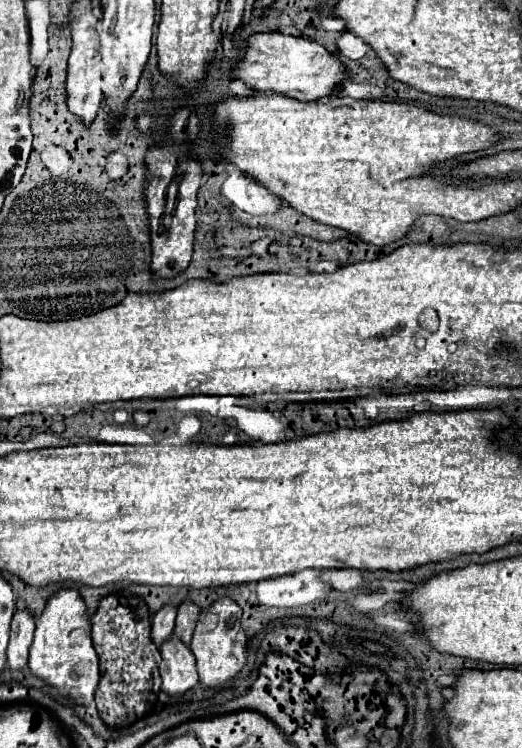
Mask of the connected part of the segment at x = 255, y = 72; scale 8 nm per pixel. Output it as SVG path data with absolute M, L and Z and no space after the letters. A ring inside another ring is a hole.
M259 33L249 39L247 57L237 63L235 77L261 93L283 93L297 101L317 101L341 87L347 75L345 65L317 41L285 33Z

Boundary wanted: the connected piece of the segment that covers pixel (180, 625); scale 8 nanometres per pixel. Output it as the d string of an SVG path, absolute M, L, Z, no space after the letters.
M183 601L177 609L177 621L175 621L175 635L181 635L183 641L189 645L191 635L195 631L195 623L201 609L193 601Z

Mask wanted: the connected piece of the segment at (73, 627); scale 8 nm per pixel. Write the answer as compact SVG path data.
M61 589L47 601L43 613L35 619L35 639L29 649L29 669L57 687L77 703L91 703L99 683L99 657L91 641L91 623L85 601L77 589Z

